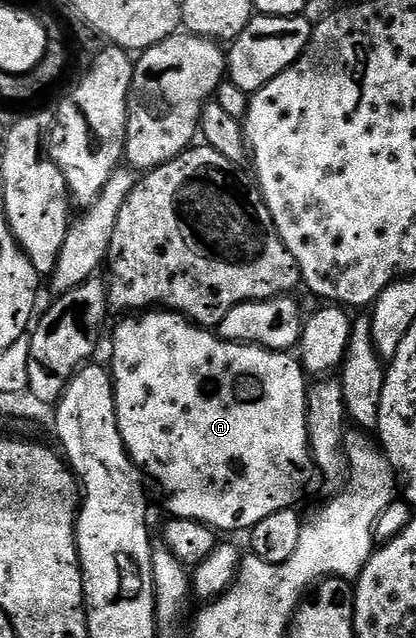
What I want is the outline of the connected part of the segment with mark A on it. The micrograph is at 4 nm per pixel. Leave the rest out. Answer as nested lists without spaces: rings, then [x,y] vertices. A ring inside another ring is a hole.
[[[141,311],[136,315],[125,315],[121,322],[117,325],[117,330],[113,333],[113,365],[111,364],[111,376],[113,378],[113,394],[115,395],[115,407],[117,408],[117,422],[119,423],[119,431],[121,438],[125,444],[125,452],[132,459],[133,464],[146,478],[149,477],[165,492],[165,505],[170,509],[174,518],[183,520],[197,521],[199,524],[207,525],[214,531],[222,533],[233,533],[236,529],[248,531],[255,528],[260,521],[267,519],[267,515],[275,515],[275,511],[283,511],[284,509],[296,506],[298,503],[297,496],[305,489],[305,472],[311,469],[311,454],[309,452],[309,440],[307,439],[307,374],[301,368],[300,360],[296,356],[290,355],[285,351],[274,351],[272,349],[262,349],[260,345],[240,345],[237,341],[223,341],[216,332],[210,331],[208,328],[200,325],[194,325],[187,317],[181,316],[179,313],[172,311]]]

